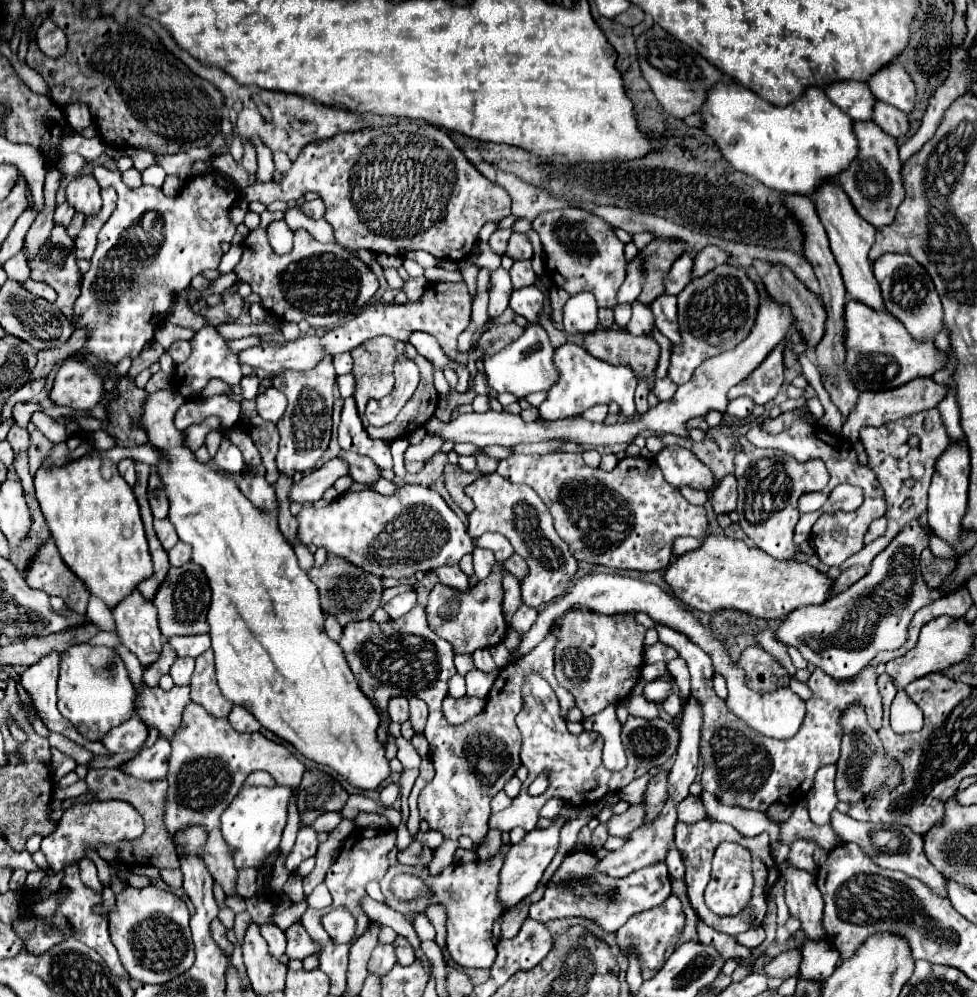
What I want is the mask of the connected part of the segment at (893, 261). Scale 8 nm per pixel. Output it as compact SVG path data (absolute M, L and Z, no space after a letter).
M884 253L876 263L874 263L874 277L882 289L882 299L886 309L898 317L908 333L918 339L934 339L938 331L944 327L942 323L942 303L938 299L938 293L934 289L934 283L926 269L918 265L910 255L902 253Z

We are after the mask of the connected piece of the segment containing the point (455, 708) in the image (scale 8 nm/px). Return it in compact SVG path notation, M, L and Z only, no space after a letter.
M464 695L462 699L454 699L454 697L446 697L444 699L444 717L448 723L452 725L460 725L468 719L472 719L474 715L478 715L484 709L484 699L474 699Z

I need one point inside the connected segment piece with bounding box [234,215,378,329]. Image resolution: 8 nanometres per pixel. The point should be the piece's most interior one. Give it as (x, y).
(329, 285)

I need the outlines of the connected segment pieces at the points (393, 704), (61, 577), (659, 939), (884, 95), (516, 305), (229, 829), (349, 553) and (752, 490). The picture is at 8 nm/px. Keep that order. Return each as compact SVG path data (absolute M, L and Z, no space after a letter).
M394 697L388 701L388 715L396 723L404 723L408 719L408 699L406 697Z
M46 541L26 571L26 581L32 589L44 591L48 595L58 595L64 599L66 607L84 615L90 593L84 583L62 563L62 557L52 541Z
M670 895L670 899L666 899L666 903L654 907L654 911L644 911L642 915L634 915L634 919L630 919L626 925L622 925L622 929L618 929L616 939L618 939L624 955L626 955L626 947L634 949L634 953L638 955L638 959L642 963L644 973L648 973L648 977L644 977L644 979L650 979L650 975L654 975L666 963L668 955L672 953L676 941L682 935L682 929L684 929L684 913L680 907L680 899L676 895Z
M898 61L874 73L868 81L868 87L872 95L882 103L888 103L904 113L910 113L914 109L916 87L910 75L904 71L904 67Z
M524 287L520 291L514 291L510 297L510 309L534 325L538 325L542 303L544 303L544 297L538 291L538 287Z
M242 787L242 791L234 797L228 809L222 813L222 837L232 849L232 859L236 869L244 867L260 867L264 859L270 857L272 851L278 849L282 831L288 819L288 801L292 789L290 787Z
M404 485L394 495L380 495L376 491L346 493L322 509L304 507L298 515L298 539L300 543L314 543L324 547L328 553L340 555L356 567L366 567L368 573L378 577L408 579L416 571L434 571L442 565L456 565L464 555L474 551L474 539L464 529L460 517L446 505L446 501L432 489L422 485Z
M746 437L740 441L740 451L734 459L734 475L738 479L738 509L742 531L768 555L776 559L792 559L794 547L794 527L798 523L798 499L804 493L822 491L828 483L826 465L820 459L810 459L806 463L798 463L794 457L774 451L754 447Z

